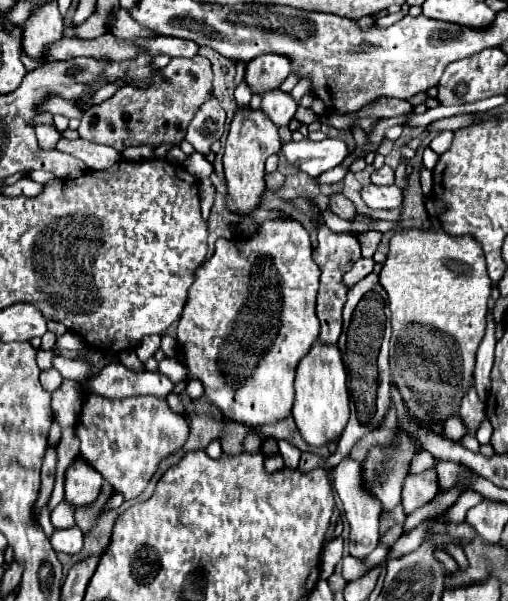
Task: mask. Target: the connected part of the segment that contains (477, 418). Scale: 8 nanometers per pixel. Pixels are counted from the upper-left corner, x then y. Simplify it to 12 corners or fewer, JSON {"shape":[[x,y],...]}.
{"shape":[[473,382],[461,402],[459,416],[469,434],[485,420],[485,404]]}

